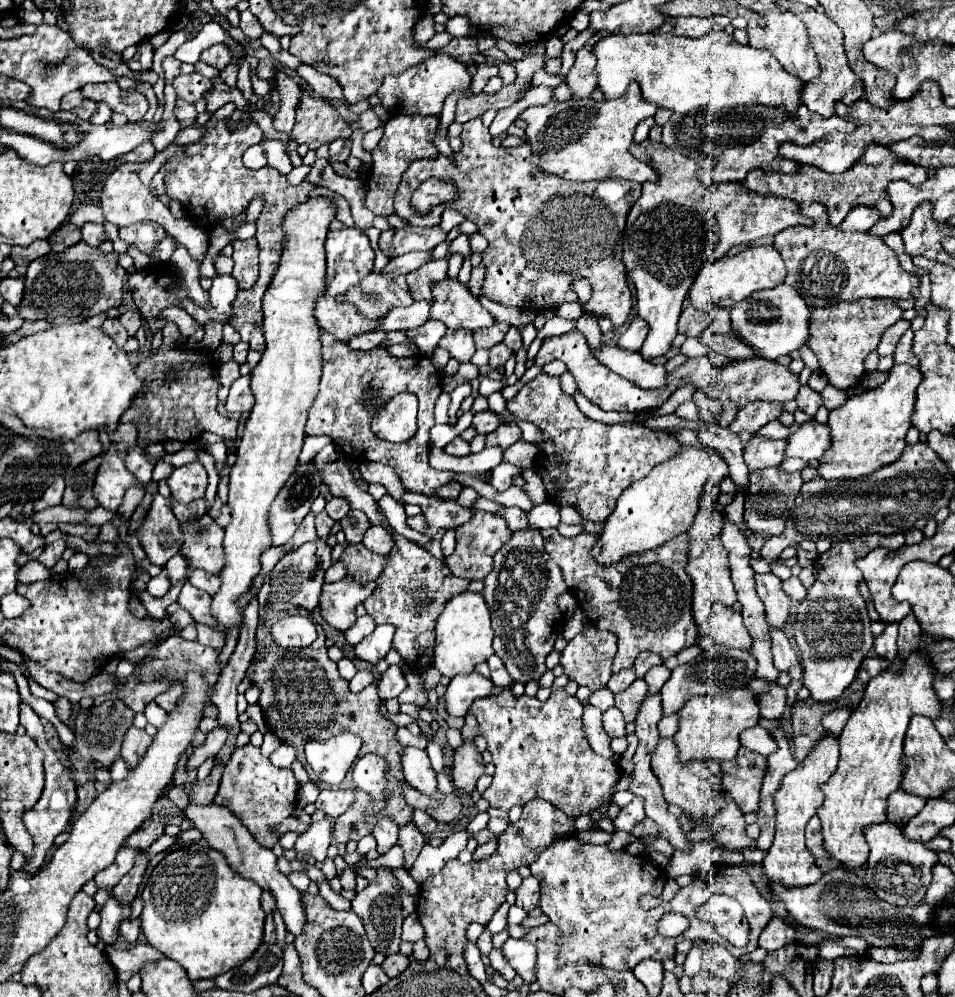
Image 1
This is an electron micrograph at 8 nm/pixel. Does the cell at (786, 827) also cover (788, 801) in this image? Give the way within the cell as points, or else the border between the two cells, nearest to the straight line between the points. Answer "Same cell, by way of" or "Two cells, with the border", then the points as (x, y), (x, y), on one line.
Same cell, by way of (789, 814)

